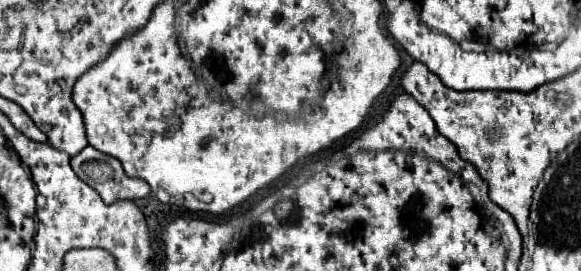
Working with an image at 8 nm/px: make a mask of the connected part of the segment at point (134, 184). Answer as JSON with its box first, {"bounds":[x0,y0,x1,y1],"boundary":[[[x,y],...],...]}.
{"bounds":[72,146,150,204],"boundary":[[[92,146],[72,156],[72,170],[94,188],[106,204],[116,200],[138,200],[150,194],[150,186],[144,180],[126,176],[122,164],[114,156],[106,156]]]}

